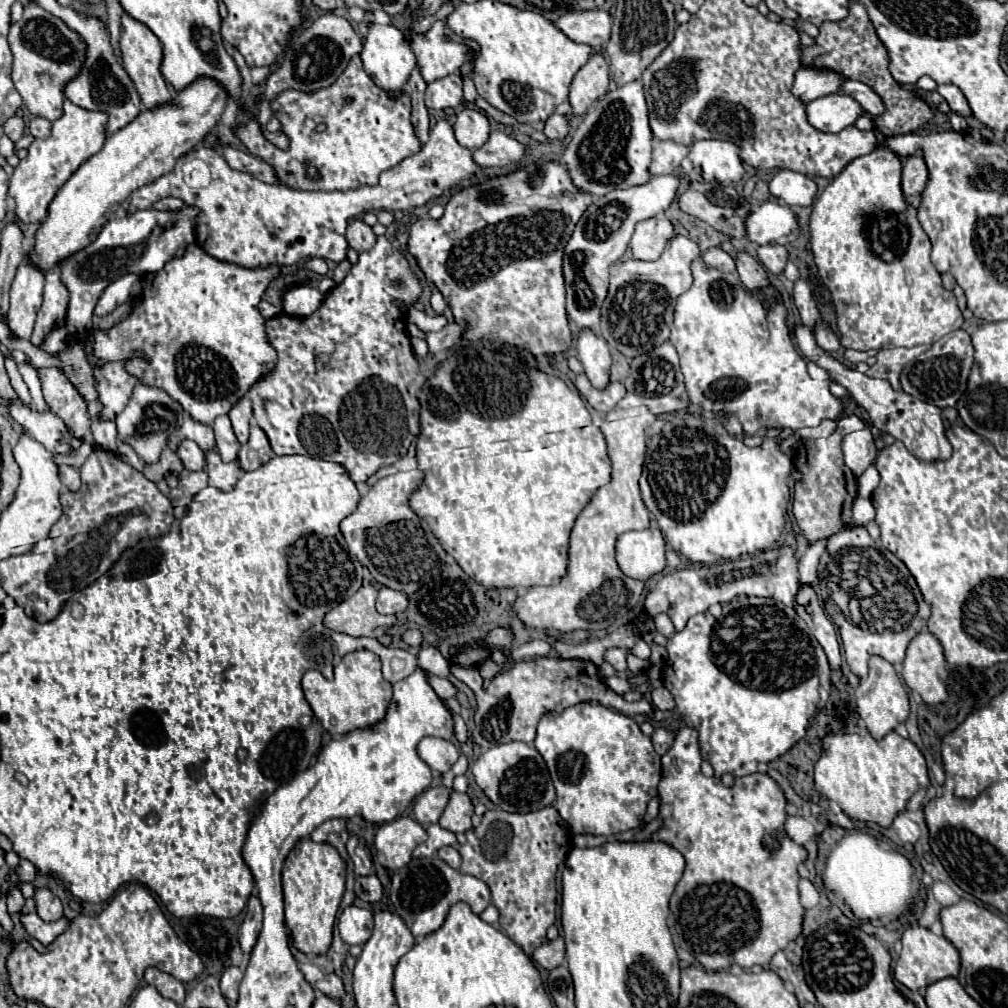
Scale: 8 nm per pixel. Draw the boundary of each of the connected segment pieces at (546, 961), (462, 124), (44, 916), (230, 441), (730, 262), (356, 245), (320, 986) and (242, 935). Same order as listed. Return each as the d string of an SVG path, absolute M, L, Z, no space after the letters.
M563 938L545 942L543 946L539 946L539 948L531 954L531 958L537 960L537 962L539 962L543 968L547 968L547 970L557 968L559 964L565 962L565 942L563 942Z
M465 108L457 114L457 122L453 124L455 138L469 150L483 146L491 134L491 124L487 116L477 108Z
M37 888L35 890L35 906L37 906L39 918L45 922L55 922L63 916L61 900L49 888Z
M219 416L213 424L213 432L215 432L215 440L217 440L217 450L221 454L223 462L233 462L237 460L237 452L239 452L239 442L233 434L231 428L231 420L227 416Z
M709 248L703 254L703 262L709 268L717 268L721 272L735 272L735 260L727 252L723 252L721 248Z
M355 218L349 222L347 226L347 242L353 250L357 252L365 252L365 250L371 250L373 244L375 244L377 236L373 234L371 226L367 226L363 220Z
M327 974L323 980L315 982L313 988L319 990L319 992L323 992L325 996L329 996L329 998L333 998L333 1000L339 1000L339 998L343 996L343 992L345 992L341 978L335 976L335 974Z
M251 894L249 902L247 902L247 916L239 928L239 944L245 954L249 954L257 942L257 936L261 932L261 918L263 918L261 902L255 894Z

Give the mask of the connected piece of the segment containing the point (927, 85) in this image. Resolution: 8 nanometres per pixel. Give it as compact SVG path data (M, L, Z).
M928 76L921 77L916 84L908 85L908 84L900 84L901 88L907 88L907 90L923 90L926 92L935 91L937 88L937 83L929 78Z

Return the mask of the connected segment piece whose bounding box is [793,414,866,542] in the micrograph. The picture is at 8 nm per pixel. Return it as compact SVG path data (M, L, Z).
M856 415L841 416L837 420L837 430L829 438L819 438L819 440L805 440L805 450L807 450L807 460L809 466L815 466L815 474L809 472L803 464L803 482L795 484L795 496L793 496L793 514L795 520L805 534L809 542L829 538L831 534L851 528L853 518L851 518L851 506L849 498L855 498L857 494L857 480L853 472L845 466L843 454L841 454L841 442L843 436L853 432L853 430L863 430L865 423Z

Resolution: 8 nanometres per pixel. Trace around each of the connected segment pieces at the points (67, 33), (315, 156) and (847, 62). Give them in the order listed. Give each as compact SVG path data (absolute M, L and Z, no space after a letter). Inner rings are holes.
M27 4L23 18L11 24L9 48L13 54L13 84L23 98L27 110L47 120L63 114L63 88L81 70L85 44L57 16L45 12L37 4Z
M359 56L351 58L349 66L343 70L337 82L333 82L333 86L311 92L281 92L271 102L271 110L291 138L287 150L271 146L271 142L263 138L257 120L249 120L245 126L235 128L235 132L253 156L273 166L281 184L295 190L347 192L361 186L377 186L381 172L421 150L421 140L417 138L409 120L411 96L401 92L397 98L391 98L373 82L373 78L369 78L369 74L365 74ZM349 98L353 102L347 104ZM319 124L325 126L323 132L317 132ZM307 166L315 166L321 172L319 182L307 178Z
M861 2L849 4L849 14L841 22L823 22L819 26L819 36L815 40L815 46L807 48L803 46L803 58L801 64L807 66L819 66L819 68L831 68L841 72L849 80L859 80L869 84L885 102L887 110L873 120L875 128L883 132L885 136L897 136L897 134L909 134L915 132L919 126L923 126L929 118L933 118L933 110L929 104L925 104L921 98L917 98L913 92L901 90L899 84L893 80L889 72L889 56L881 40L877 38L877 32L867 16L867 10Z

